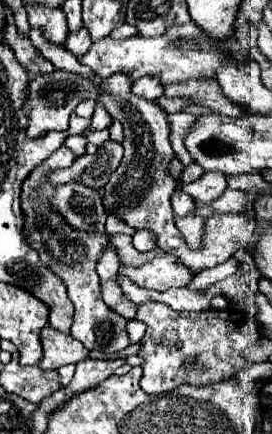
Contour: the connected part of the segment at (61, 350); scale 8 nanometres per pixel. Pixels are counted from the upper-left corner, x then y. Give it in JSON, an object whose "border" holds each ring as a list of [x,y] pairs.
{"border":[[[45,327],[41,331],[41,343],[43,343],[43,359],[39,363],[41,369],[59,369],[63,365],[77,365],[79,361],[89,357],[89,349],[71,335],[63,335],[61,331],[55,331],[53,327]]]}

